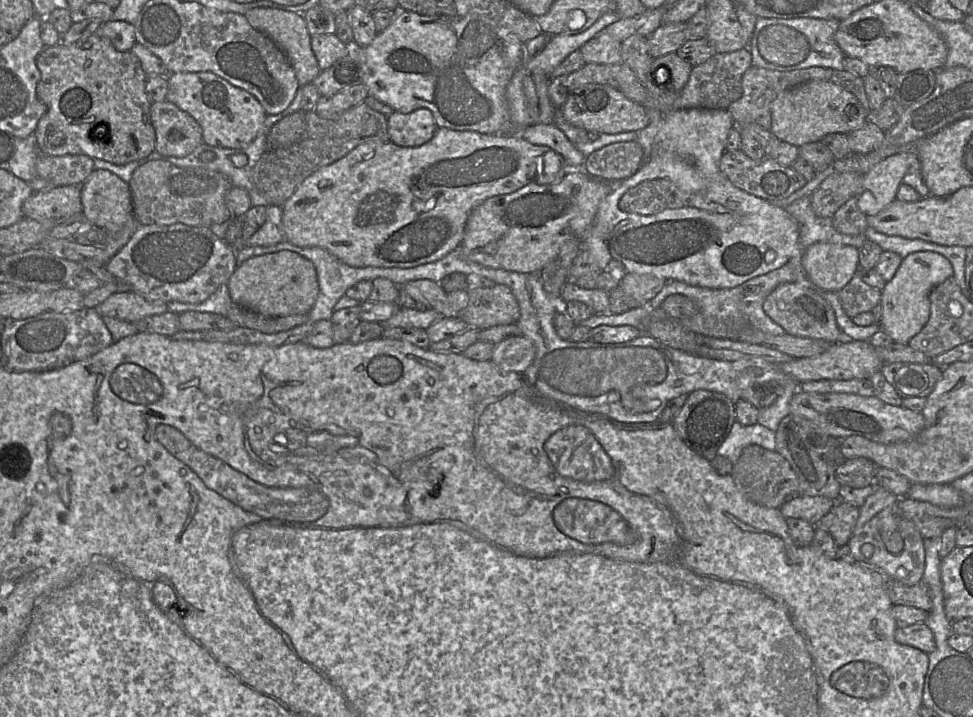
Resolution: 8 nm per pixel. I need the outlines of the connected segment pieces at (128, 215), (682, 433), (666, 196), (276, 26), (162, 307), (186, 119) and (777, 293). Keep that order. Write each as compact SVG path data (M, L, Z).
M95 169L80 188L82 213L93 225L117 233L134 220L129 184L113 172Z
M700 389L688 395L686 403L672 424L679 437L691 450L711 462L735 421L734 402L722 393Z
M665 179L644 181L623 194L619 208L628 213L650 215L664 208L693 205L692 196Z
M258 7L249 10L245 17L253 28L269 36L285 53L295 71L299 86L313 82L321 70L311 47L311 35L301 14L269 7Z
M130 290L111 295L96 310L102 317L114 317L136 324L146 317L167 312L168 305L162 301L147 300Z
M164 100L150 106L156 133L155 150L164 156L184 157L203 143L199 123L174 103Z
M807 277L801 282L783 283L778 285L765 299L763 303L764 312L786 333L824 340L830 343L843 343L852 341L848 336L841 333L834 310L831 305L822 297Z

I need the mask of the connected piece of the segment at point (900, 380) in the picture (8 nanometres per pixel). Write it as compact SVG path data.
M932 362L884 363L881 371L902 397L927 398L942 376L942 369Z

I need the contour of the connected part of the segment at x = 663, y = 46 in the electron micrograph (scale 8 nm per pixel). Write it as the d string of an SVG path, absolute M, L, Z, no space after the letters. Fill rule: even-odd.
M687 23L662 24L648 37L648 52L654 58L676 52L687 41Z

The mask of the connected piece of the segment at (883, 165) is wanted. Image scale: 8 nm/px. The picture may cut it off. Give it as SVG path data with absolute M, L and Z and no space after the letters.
M903 151L873 166L864 175L862 190L857 195L860 211L873 216L897 199L898 189L915 158L913 151Z

